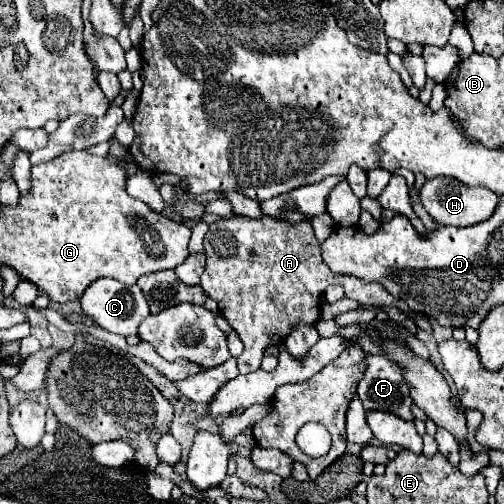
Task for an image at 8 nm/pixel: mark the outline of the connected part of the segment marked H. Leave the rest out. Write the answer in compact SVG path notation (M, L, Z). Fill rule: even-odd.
M443 176L427 180L419 192L419 198L421 198L423 208L431 214L431 218L443 226L479 224L493 214L497 202L499 202L499 196L495 196L495 192L491 192L487 188L467 188L465 184L459 184L459 180L451 180L451 178L443 178Z

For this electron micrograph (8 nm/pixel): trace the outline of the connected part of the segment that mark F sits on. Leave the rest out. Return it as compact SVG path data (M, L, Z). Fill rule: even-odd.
M367 356L367 370L359 382L357 396L365 410L383 410L403 420L415 420L411 412L413 400L401 368L385 356Z

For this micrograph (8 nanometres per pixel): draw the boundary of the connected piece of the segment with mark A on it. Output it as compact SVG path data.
M235 216L229 220L217 220L209 224L209 232L205 234L205 270L201 274L199 286L203 292L213 298L219 304L219 312L223 318L235 328L235 332L241 336L245 350L237 358L239 360L239 372L249 374L259 370L263 352L267 346L281 344L293 326L297 324L315 324L319 320L319 300L329 284L343 284L345 294L351 300L357 300L359 304L367 304L373 308L385 308L395 304L395 298L377 282L363 282L355 276L341 276L333 274L321 260L319 242L313 236L313 228L307 220L299 224L289 224L275 218L247 218L247 216Z

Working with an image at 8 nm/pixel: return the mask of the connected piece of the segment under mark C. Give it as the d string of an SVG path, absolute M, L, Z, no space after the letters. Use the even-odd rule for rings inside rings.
M99 278L93 284L89 284L89 288L79 298L79 302L81 302L81 310L85 316L89 316L103 330L119 334L119 336L137 334L139 322L149 316L149 306L147 306L147 300L145 300L143 292L139 290L139 286L135 286L135 284L125 286L113 278Z

